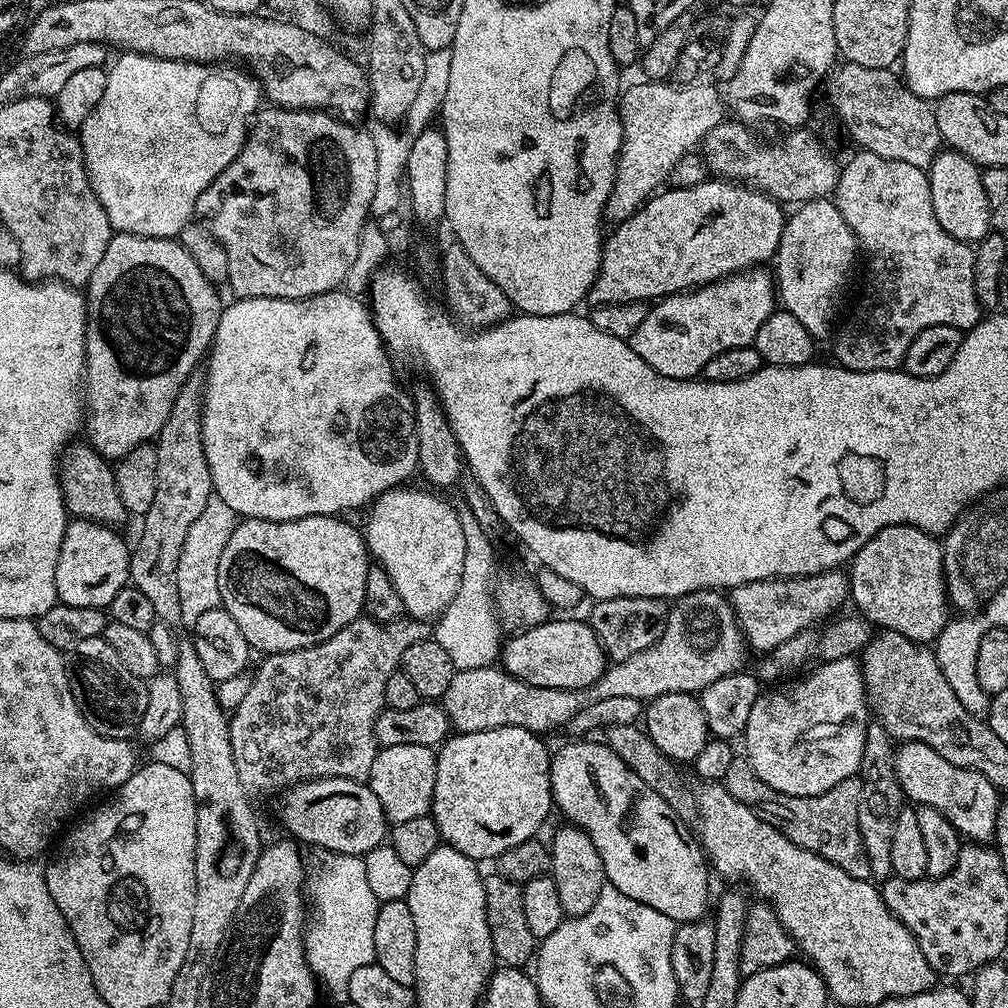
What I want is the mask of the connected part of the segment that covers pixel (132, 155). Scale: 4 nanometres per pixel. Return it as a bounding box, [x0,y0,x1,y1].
[78,52,262,240]

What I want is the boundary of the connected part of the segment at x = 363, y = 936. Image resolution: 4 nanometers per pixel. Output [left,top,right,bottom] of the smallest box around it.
[303,854,381,1002]

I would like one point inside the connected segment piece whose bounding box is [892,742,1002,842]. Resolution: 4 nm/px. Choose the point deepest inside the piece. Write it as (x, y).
(969, 801)

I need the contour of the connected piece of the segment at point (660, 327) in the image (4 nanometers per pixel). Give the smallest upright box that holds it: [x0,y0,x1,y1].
[632,266,778,380]

